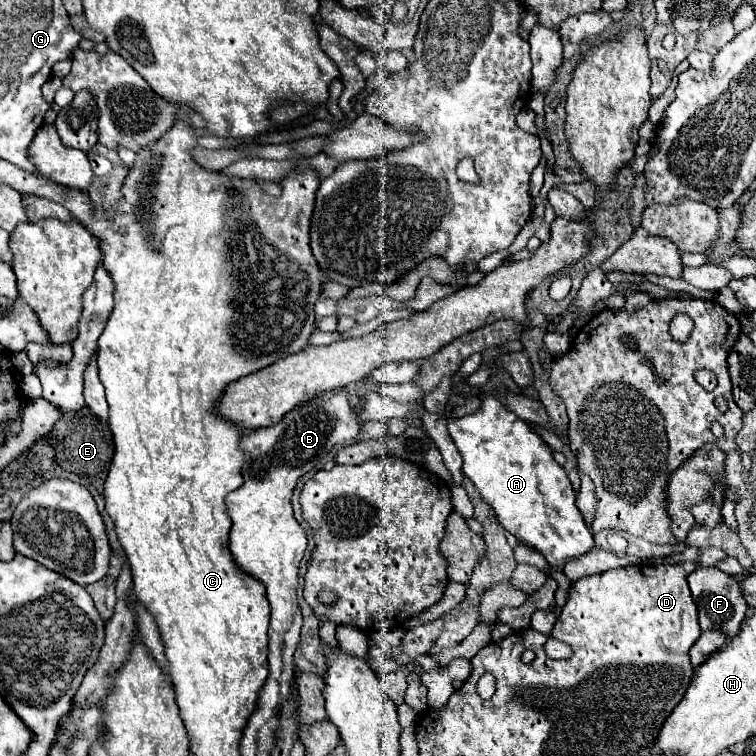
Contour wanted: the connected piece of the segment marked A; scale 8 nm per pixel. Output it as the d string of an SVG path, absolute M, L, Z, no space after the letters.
M484 396L480 410L474 414L448 418L448 430L464 458L462 472L474 482L480 496L496 510L498 522L512 536L516 536L520 544L538 550L554 568L562 568L568 560L594 550L594 534L574 504L576 492L572 490L564 468L552 458L552 450L546 446L546 442L524 420L508 412L500 396Z

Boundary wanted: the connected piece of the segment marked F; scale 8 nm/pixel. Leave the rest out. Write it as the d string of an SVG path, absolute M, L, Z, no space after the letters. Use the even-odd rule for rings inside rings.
M710 566L710 568L696 568L688 576L688 584L692 590L692 598L698 604L698 618L700 618L700 628L718 628L726 636L734 636L740 630L742 620L746 618L746 608L748 604L744 602L744 596L740 594L740 586L736 586L736 580L722 570Z

